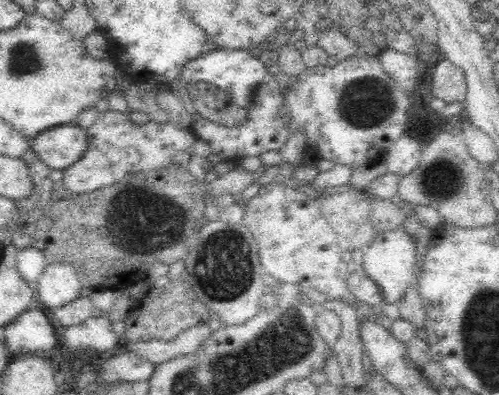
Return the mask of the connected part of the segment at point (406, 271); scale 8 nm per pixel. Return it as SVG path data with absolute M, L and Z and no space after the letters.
M402 226L378 234L374 242L368 246L368 250L364 252L364 272L378 285L383 300L388 304L395 304L400 298L404 298L410 286L417 258L416 245L416 239L406 233L406 229Z

